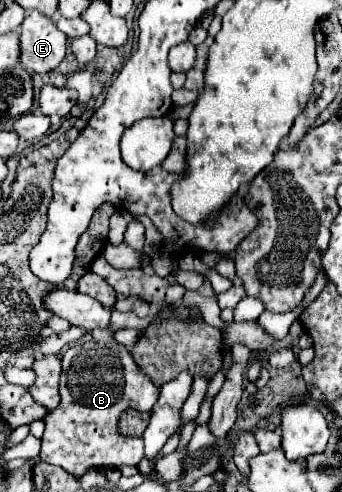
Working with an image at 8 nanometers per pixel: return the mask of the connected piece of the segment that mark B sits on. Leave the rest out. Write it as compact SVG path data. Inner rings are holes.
M116 340L106 342L86 342L76 344L68 348L62 356L62 378L60 378L60 404L54 412L48 412L44 418L46 430L42 436L42 452L40 460L60 466L70 474L82 476L90 468L120 468L124 464L138 466L138 462L144 458L144 440L142 438L130 438L120 436L118 432L118 418L124 410L138 408L138 410L150 410L158 398L158 388L154 382L136 366L132 354L126 350L126 346L118 344Z

